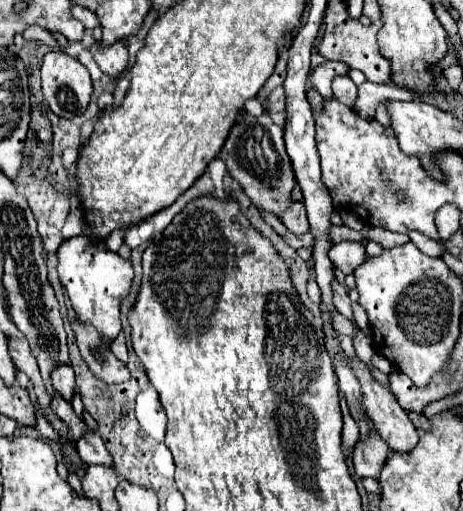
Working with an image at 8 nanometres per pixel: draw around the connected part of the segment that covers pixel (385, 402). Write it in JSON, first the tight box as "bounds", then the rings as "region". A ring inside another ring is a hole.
{"bounds":[352,362,418,452],"region":[[[354,362],[352,366],[356,374],[360,374],[360,384],[364,386],[368,414],[372,414],[372,422],[382,440],[388,444],[390,452],[412,452],[418,444],[418,430],[398,404],[396,396],[370,376],[370,370],[364,362]]]}

